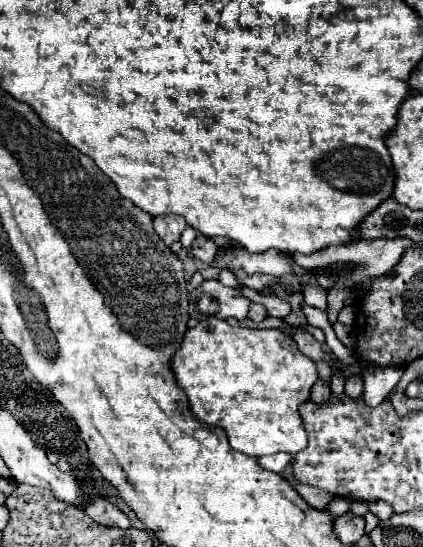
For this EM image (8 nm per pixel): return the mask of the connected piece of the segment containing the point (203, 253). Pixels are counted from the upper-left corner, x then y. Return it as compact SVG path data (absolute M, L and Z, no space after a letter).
M197 235L197 237L195 237L195 241L193 241L193 245L191 245L191 255L193 255L193 259L203 261L203 263L213 263L217 253L219 253L219 247L217 247L211 239L207 239L207 237L203 237L203 235Z

